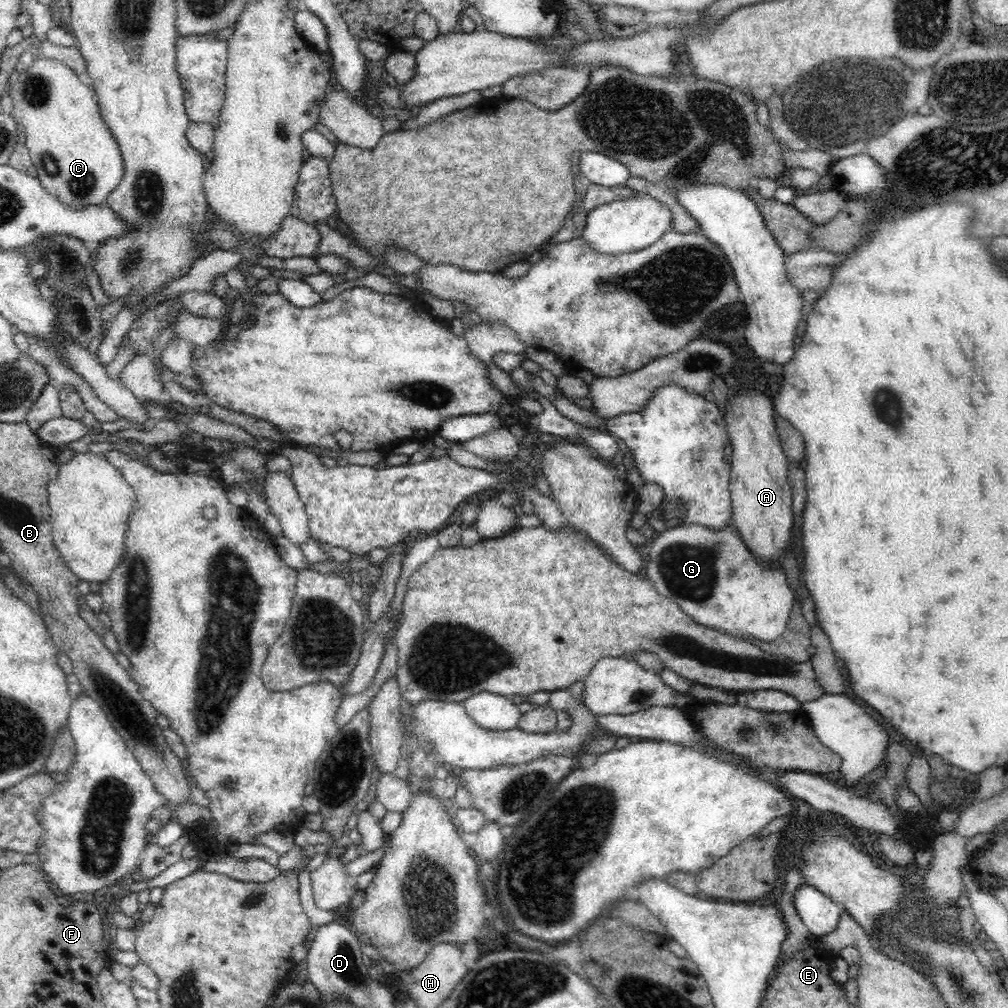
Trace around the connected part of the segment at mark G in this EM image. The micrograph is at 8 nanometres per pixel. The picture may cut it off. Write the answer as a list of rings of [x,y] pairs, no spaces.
[[[733,523],[725,529],[716,530],[706,529],[706,526],[686,525],[675,526],[664,532],[656,531],[651,546],[646,577],[654,583],[659,595],[676,603],[700,625],[754,645],[773,643],[784,632],[796,603],[792,590],[786,584],[786,574],[782,566],[762,570],[755,563],[754,555],[746,549],[746,544],[742,542]]]

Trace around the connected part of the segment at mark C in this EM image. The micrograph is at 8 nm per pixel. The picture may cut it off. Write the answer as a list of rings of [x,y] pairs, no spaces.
[[[40,60],[32,68],[20,74],[14,84],[10,98],[13,102],[11,115],[25,137],[25,145],[30,153],[30,162],[36,169],[40,185],[50,195],[58,198],[68,209],[85,209],[86,206],[102,206],[108,195],[118,186],[123,177],[123,158],[119,144],[114,140],[99,109],[98,99],[92,86],[62,61]]]

